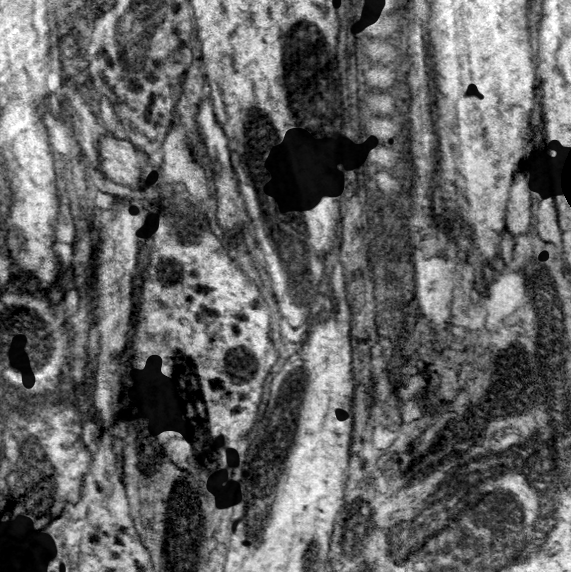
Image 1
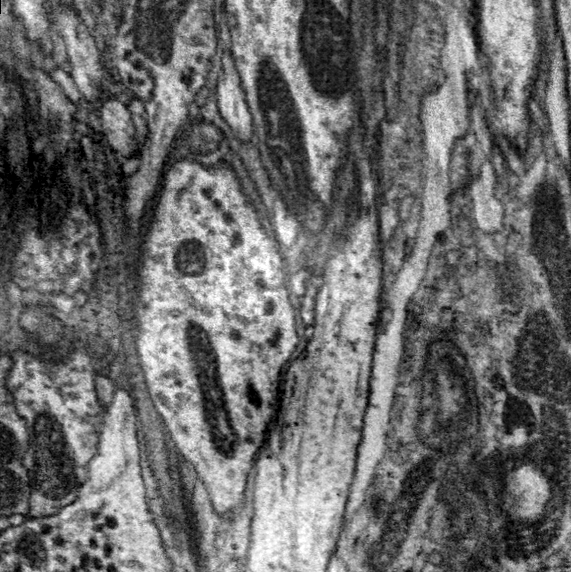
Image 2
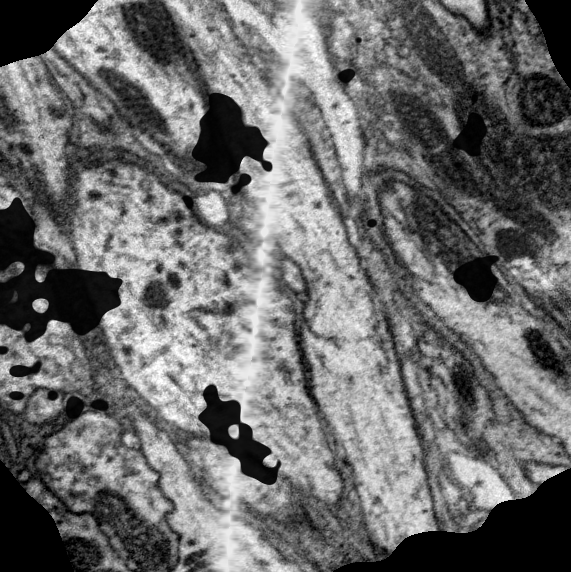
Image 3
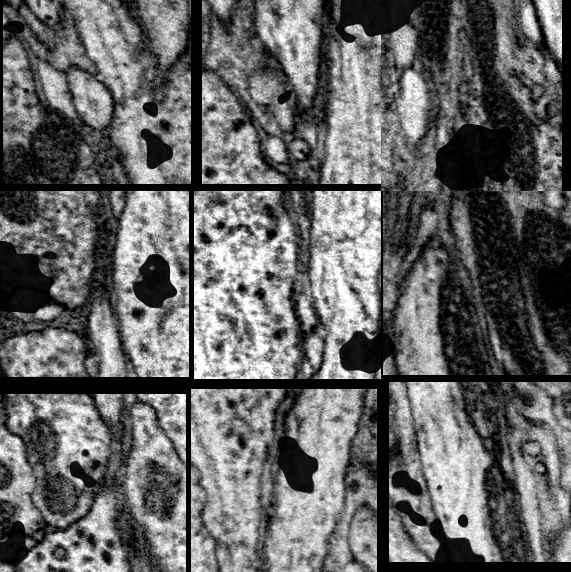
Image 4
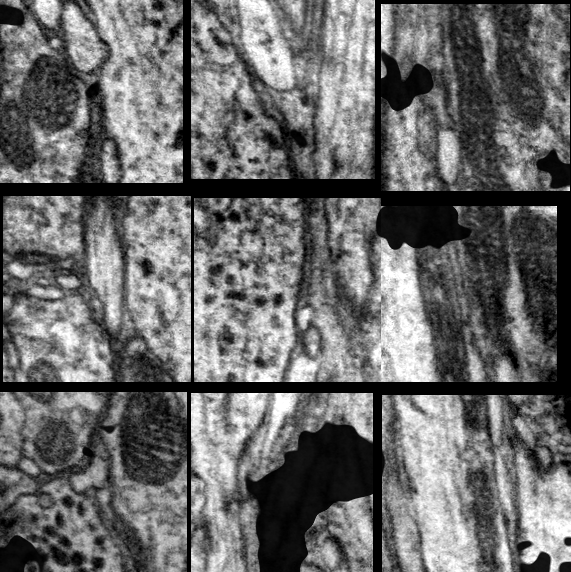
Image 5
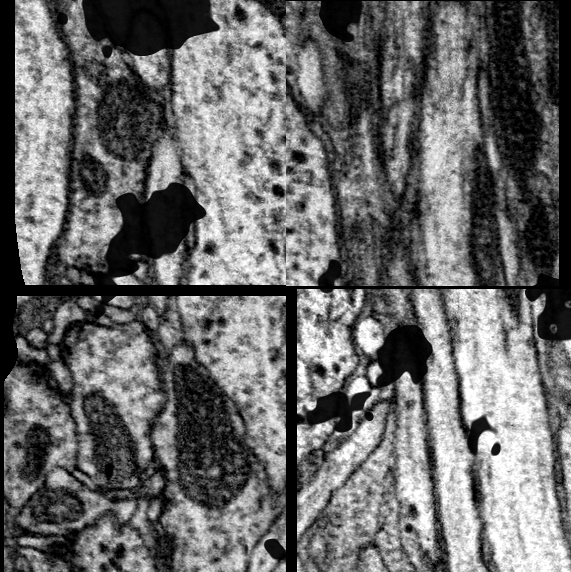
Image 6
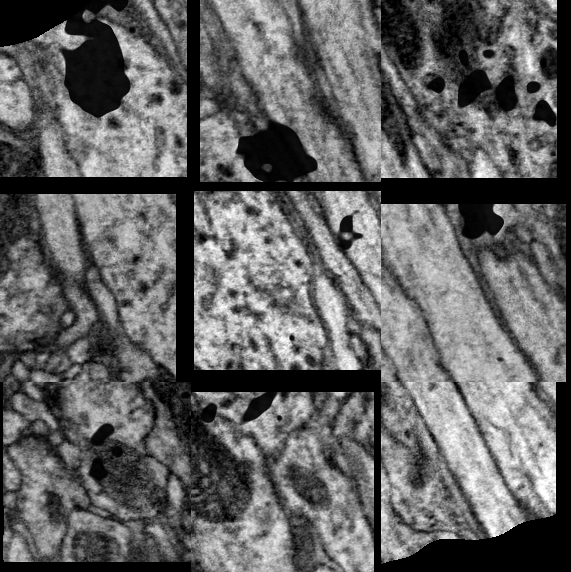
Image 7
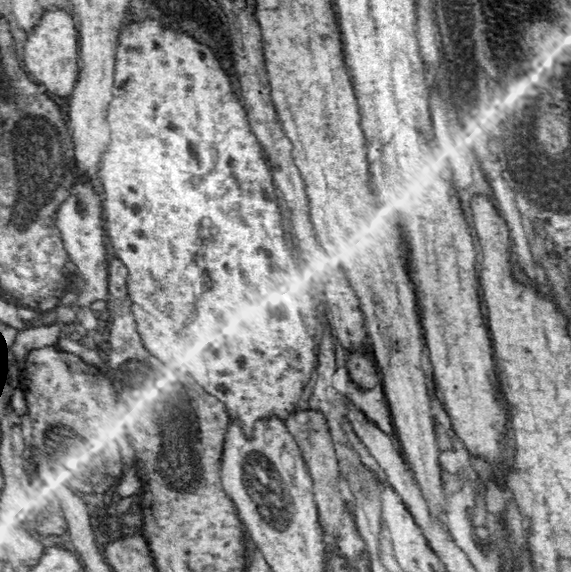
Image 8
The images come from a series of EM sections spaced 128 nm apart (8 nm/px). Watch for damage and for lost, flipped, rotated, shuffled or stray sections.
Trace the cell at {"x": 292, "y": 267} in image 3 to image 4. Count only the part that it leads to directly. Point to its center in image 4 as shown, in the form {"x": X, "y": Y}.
{"x": 314, "y": 344}

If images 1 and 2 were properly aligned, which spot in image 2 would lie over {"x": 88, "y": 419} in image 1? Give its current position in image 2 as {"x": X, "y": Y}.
{"x": 102, "y": 403}

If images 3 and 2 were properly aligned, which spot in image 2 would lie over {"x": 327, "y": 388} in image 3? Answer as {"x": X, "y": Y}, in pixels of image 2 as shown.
{"x": 286, "y": 443}

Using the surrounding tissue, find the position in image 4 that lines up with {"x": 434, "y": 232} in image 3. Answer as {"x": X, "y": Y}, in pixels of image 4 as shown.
{"x": 450, "y": 350}

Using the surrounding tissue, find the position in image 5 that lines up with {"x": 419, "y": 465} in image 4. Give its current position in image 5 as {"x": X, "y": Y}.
{"x": 396, "y": 461}

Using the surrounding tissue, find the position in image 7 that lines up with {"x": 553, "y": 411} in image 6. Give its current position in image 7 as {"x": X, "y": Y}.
{"x": 514, "y": 337}

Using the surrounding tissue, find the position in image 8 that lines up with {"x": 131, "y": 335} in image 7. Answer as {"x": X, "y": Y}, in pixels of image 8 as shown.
{"x": 129, "y": 321}

